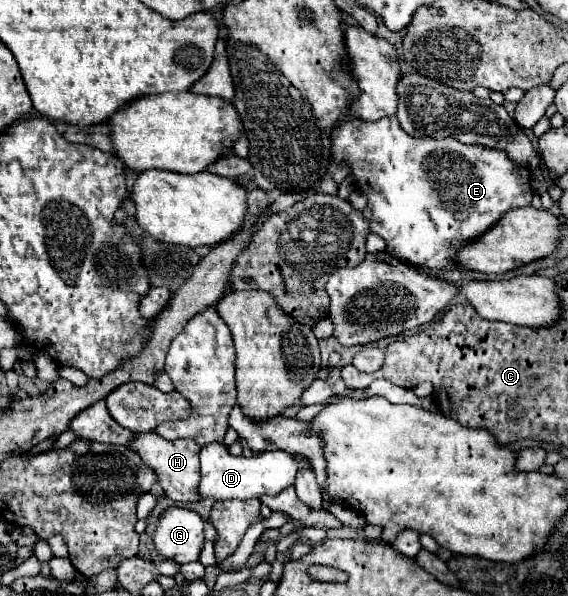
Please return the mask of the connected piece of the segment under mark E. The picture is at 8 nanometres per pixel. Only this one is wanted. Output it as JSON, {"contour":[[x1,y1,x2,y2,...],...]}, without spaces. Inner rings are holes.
{"contour":[[383,117,375,123,363,119,345,119,333,129,331,139,333,159,347,161,351,165,351,175,355,177,357,189,369,199,369,207,373,211,371,233,383,237,387,247,395,249,413,265,445,271,455,269,457,251,461,245,479,239,485,235,485,231,497,225,497,221,509,209,527,207,533,199,531,171,513,163,505,149,465,145,457,139,413,139,399,127,395,117]]}

